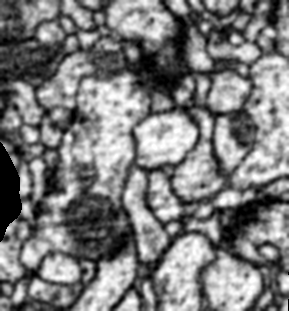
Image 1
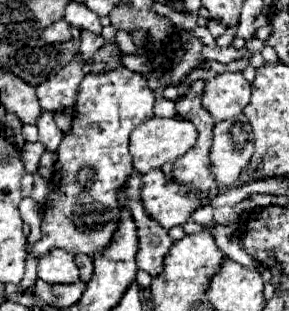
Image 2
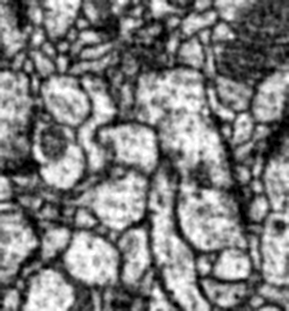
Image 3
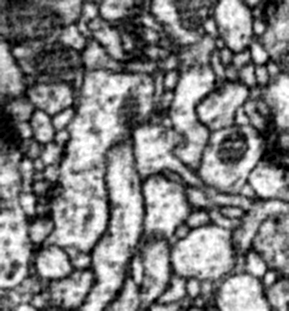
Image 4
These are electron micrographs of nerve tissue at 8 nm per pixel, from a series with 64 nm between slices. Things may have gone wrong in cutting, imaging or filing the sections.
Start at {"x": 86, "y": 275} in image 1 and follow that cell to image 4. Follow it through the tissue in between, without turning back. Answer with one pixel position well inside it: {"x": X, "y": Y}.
{"x": 80, "y": 261}

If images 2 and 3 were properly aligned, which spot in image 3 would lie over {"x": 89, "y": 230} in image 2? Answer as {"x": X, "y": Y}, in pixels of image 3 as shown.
{"x": 199, "y": 230}

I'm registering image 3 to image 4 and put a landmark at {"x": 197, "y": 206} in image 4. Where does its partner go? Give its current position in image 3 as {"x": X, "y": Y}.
{"x": 91, "y": 206}

